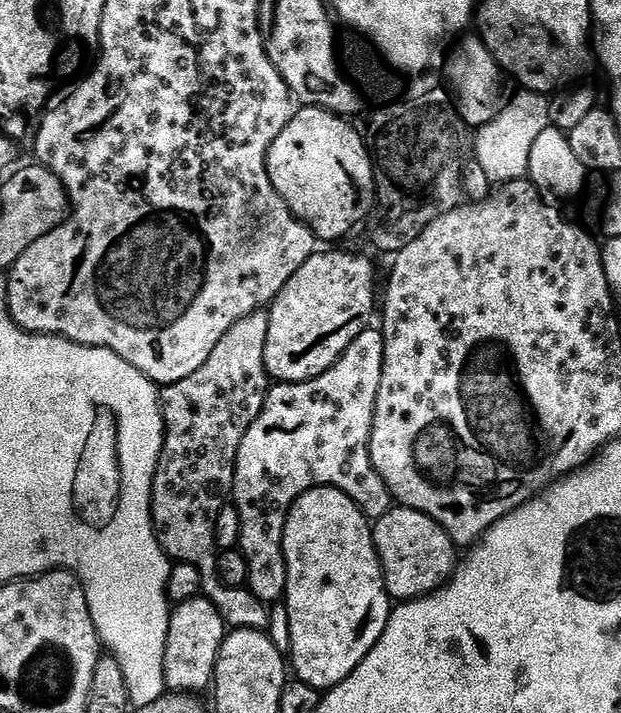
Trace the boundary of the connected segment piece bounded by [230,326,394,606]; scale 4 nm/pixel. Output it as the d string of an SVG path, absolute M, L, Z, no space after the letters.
M369 326L362 334L358 334L358 338L354 338L354 342L350 342L350 346L338 358L338 362L334 366L330 366L330 370L326 370L326 374L322 374L313 380L307 380L301 384L285 384L276 382L269 387L268 396L264 400L264 408L258 414L258 418L250 426L250 430L246 430L246 438L242 438L242 446L238 446L238 458L236 459L236 477L232 483L231 503L235 504L238 510L238 518L240 519L240 543L238 549L246 560L246 566L249 568L247 589L252 592L265 606L271 606L277 602L283 601L284 591L286 590L286 582L288 581L288 571L286 570L286 558L284 557L284 531L286 530L286 518L288 511L294 506L294 502L302 494L306 494L312 488L337 488L342 490L350 497L357 506L362 510L362 514L370 522L375 522L378 518L382 518L382 514L386 514L394 507L394 501L390 490L386 486L386 482L382 482L380 475L374 470L372 465L372 455L370 454L370 438L372 437L372 423L374 422L374 406L378 398L378 386L382 386L382 362L384 361L384 334L379 327Z

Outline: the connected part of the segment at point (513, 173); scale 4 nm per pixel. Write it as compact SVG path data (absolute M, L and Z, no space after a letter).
M517 91L512 101L505 103L500 112L486 126L476 133L476 156L474 163L486 174L486 178L496 186L508 184L511 180L523 180L528 174L530 146L550 127L549 97L539 92Z

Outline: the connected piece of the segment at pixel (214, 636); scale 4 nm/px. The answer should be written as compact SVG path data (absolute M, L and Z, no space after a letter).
M207 598L177 603L168 617L164 682L176 694L200 694L212 684L216 672L218 650L226 635L224 619Z

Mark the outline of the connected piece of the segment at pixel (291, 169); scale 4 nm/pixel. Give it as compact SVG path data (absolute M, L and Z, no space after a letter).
M304 106L301 109L301 112L300 109L293 111L292 120L270 146L268 177L286 206L316 235L317 241L340 240L366 216L366 209L374 196L374 174L368 146L361 129L359 132L345 117L335 116L324 108Z

